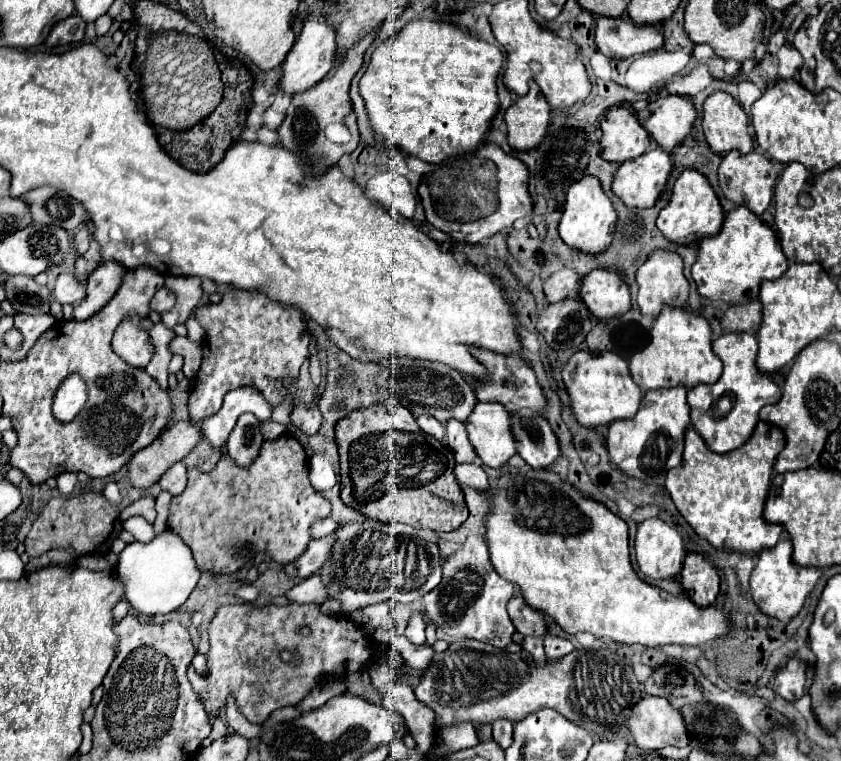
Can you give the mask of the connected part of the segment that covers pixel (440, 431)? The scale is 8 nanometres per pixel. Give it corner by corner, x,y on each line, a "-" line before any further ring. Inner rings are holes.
417,416
417,424
421,428
421,432
425,432
427,436
433,436
435,440
445,440
445,424
433,420
433,416

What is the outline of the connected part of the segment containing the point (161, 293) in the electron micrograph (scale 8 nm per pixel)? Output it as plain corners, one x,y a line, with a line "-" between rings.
163,286
163,288
157,290
157,294
155,294
153,300
149,302
149,306
151,306
151,310
163,314
163,312
167,312
167,310
171,310
171,308
175,306
175,296
173,296
171,290
167,290
167,288

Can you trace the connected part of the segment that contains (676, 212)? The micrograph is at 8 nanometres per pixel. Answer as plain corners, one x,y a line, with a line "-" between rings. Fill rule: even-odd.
687,168
675,180
675,186
673,186
673,192
671,192
671,200
659,212
657,228
671,242
677,242
677,244
693,244
693,242
701,240
703,236
715,236
715,234
719,234
719,228
723,224
723,218
725,216
723,216
721,204
717,200
717,194
709,186
707,178
703,174
699,174
697,170
-
683,240
687,240
687,242
683,242

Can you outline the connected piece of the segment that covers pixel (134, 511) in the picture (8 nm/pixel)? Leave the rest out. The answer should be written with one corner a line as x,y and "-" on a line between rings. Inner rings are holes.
139,498
137,502
133,502
133,504
129,504
127,508
123,508
121,510
121,514
119,514
119,518
121,518
121,522
123,520
127,520
127,518
131,518
131,516
143,516
145,520
149,520
151,524
156,519
156,511
153,508
153,498

